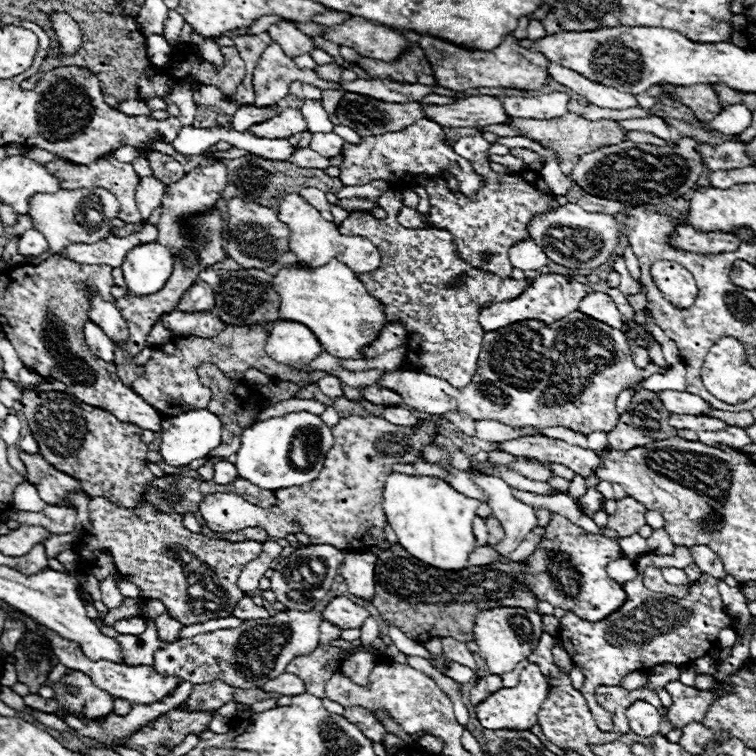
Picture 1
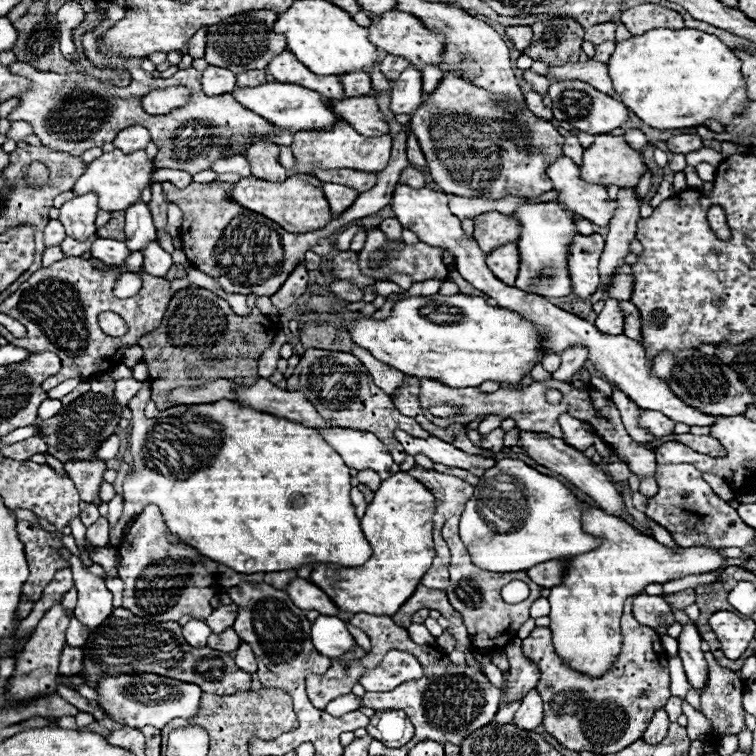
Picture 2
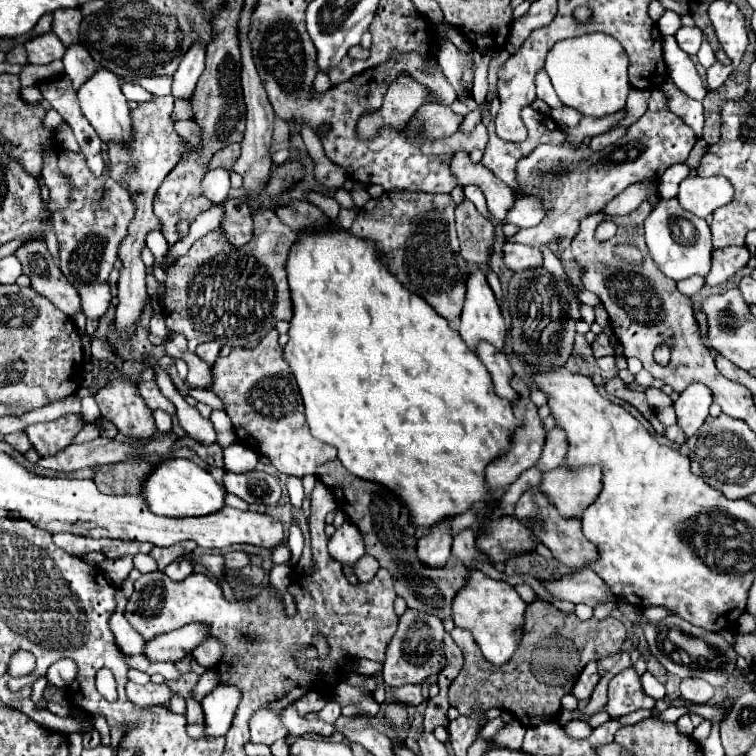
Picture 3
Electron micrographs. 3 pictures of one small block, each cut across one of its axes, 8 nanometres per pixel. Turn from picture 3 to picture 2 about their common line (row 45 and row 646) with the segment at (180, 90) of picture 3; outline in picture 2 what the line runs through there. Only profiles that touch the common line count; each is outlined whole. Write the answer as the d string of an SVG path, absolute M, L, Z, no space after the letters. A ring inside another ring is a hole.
M190 620L182 626L182 634L184 634L186 642L190 642L190 646L200 648L200 646L206 646L206 640L212 634L212 630L202 620Z

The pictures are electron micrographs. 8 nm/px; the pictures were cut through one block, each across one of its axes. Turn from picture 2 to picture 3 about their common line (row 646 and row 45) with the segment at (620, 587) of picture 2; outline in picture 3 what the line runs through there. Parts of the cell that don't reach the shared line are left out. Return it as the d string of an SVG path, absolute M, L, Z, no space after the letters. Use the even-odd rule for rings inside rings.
M584 34L572 40L558 42L546 58L546 72L560 102L578 110L582 116L602 118L626 108L628 92L628 56L624 48L608 34Z

